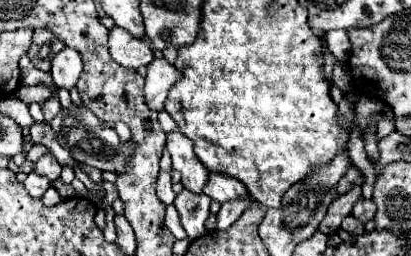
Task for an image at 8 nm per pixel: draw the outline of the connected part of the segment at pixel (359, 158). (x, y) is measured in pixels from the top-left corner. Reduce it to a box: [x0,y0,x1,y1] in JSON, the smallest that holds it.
[347,123,375,199]

